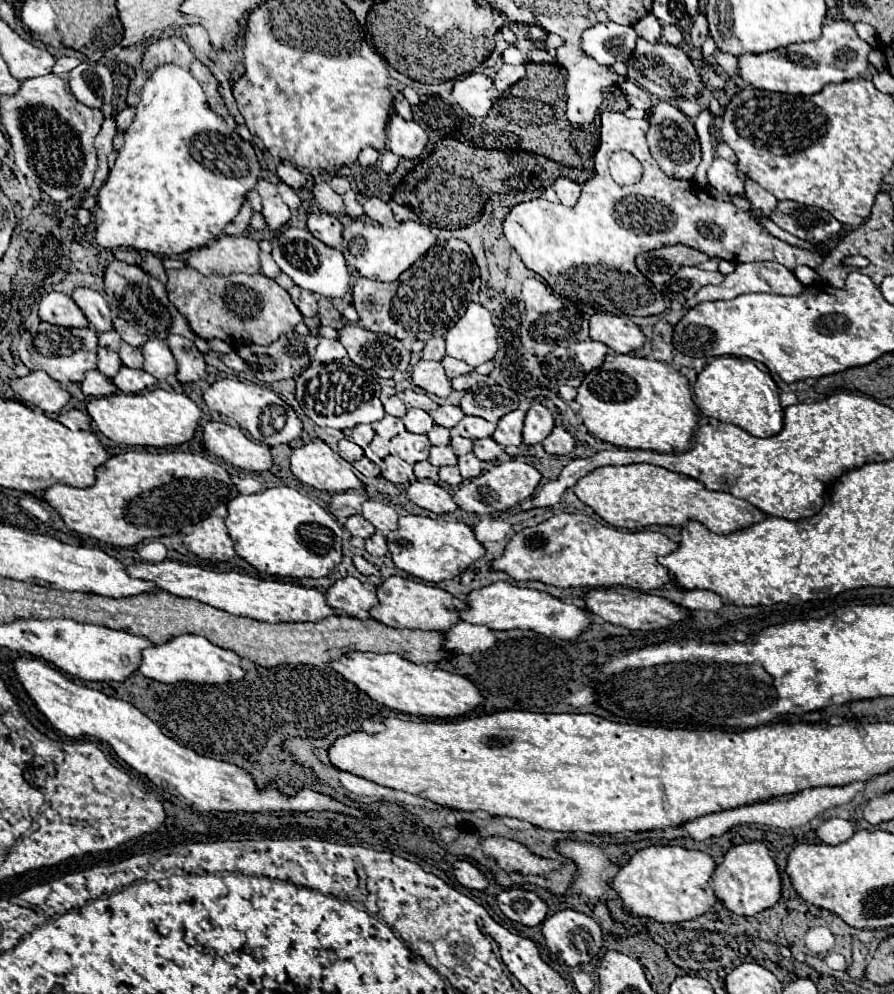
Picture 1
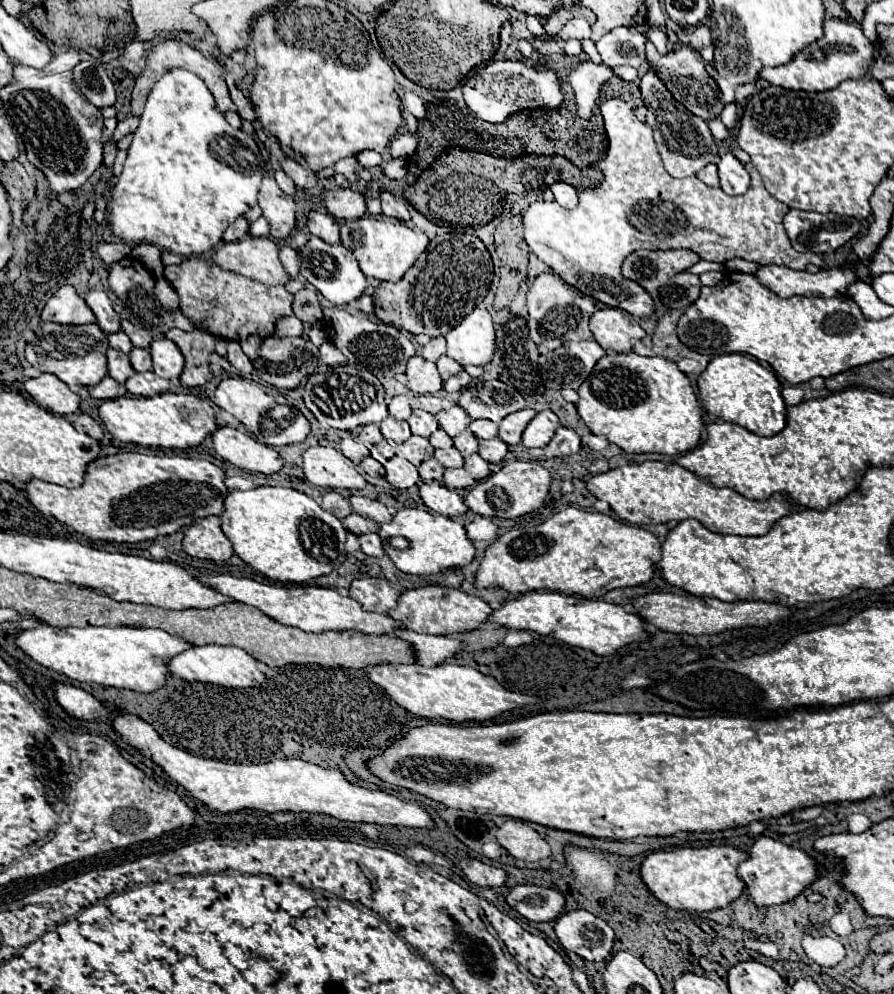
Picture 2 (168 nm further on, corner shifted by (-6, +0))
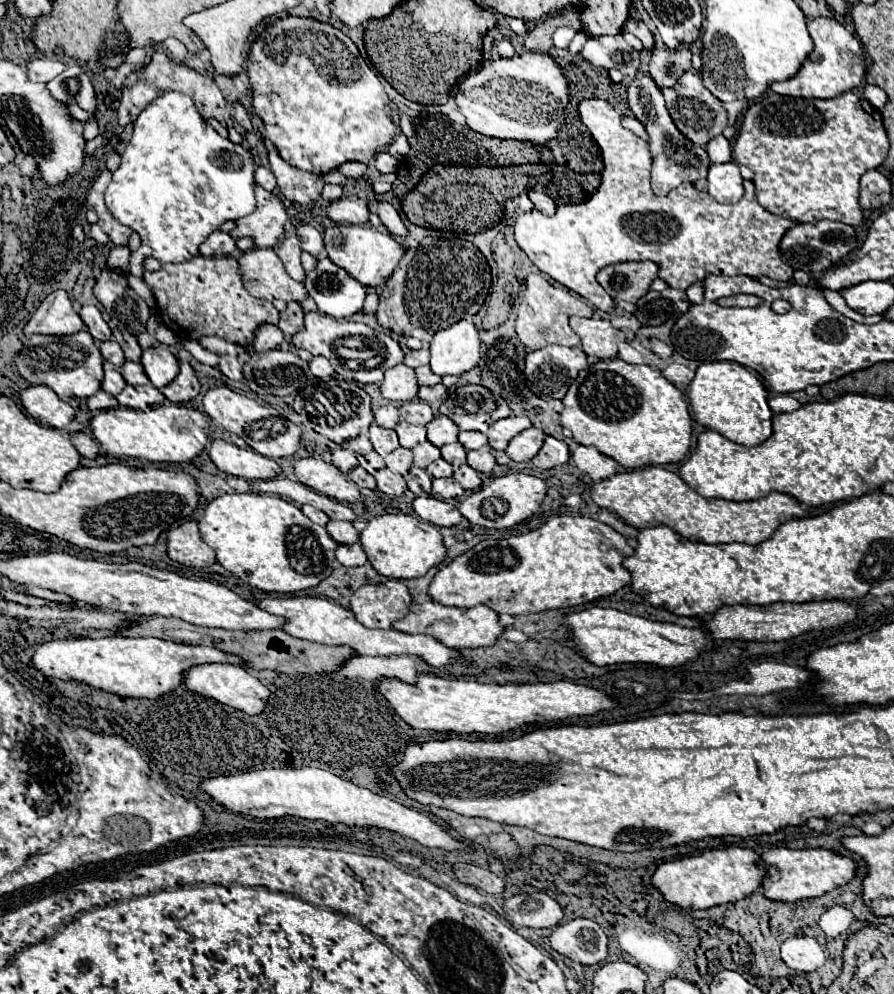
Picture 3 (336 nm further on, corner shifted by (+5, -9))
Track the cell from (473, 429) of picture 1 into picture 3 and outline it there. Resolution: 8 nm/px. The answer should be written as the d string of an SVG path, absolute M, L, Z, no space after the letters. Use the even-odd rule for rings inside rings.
M461 431L459 433L459 441L461 445L469 451L469 449L481 449L487 447L487 437L479 431Z

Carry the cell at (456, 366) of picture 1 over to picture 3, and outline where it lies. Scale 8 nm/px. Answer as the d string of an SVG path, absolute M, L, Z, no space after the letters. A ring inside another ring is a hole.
M427 365L417 367L415 369L415 375L417 375L417 383L419 385L437 385L441 381L441 377L439 375L433 375L433 371Z

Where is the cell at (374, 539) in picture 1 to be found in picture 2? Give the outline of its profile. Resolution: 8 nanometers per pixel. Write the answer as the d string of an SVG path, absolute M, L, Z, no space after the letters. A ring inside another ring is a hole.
M362 534L360 544L362 544L362 552L366 556L374 556L374 558L384 556L384 548L382 548L382 542L380 542L378 534Z

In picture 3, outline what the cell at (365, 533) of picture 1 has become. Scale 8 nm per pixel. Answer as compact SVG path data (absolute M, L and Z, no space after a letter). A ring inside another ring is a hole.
M329 521L325 525L325 529L341 545L353 545L359 541L359 533L355 531L355 527L349 521Z

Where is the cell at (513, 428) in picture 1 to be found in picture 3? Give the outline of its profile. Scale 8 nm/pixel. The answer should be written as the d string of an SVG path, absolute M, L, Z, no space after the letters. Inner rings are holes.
M507 417L507 419L499 419L497 423L493 423L493 427L489 427L489 445L495 451L503 451L507 447L507 443L519 435L521 431L529 429L533 423L529 417Z

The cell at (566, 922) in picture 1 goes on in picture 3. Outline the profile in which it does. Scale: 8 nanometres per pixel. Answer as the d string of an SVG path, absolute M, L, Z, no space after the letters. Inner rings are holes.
M573 919L557 925L549 937L551 947L581 965L595 965L607 959L607 935L591 919Z

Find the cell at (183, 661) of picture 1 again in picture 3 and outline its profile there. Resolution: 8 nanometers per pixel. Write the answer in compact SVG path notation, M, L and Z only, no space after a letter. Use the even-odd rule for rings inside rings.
M209 663L209 665L191 667L183 679L183 685L197 695L215 699L215 701L229 705L237 711L243 711L247 715L261 715L267 705L267 699L271 695L269 689L257 677L253 677L247 669L237 667L237 665L227 665L227 663Z

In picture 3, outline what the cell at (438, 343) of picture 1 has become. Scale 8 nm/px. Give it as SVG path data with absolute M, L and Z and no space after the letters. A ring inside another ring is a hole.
M423 347L423 349L417 349L417 351L409 351L403 359L403 363L407 367L419 367L419 365L429 365L429 351Z

